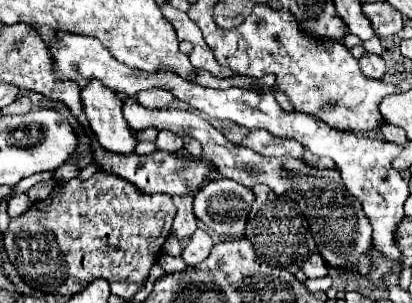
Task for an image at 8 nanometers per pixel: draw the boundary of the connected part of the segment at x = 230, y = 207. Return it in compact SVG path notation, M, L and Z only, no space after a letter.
M216 179L194 195L194 215L218 235L240 237L252 203L254 193L250 189L230 179Z

